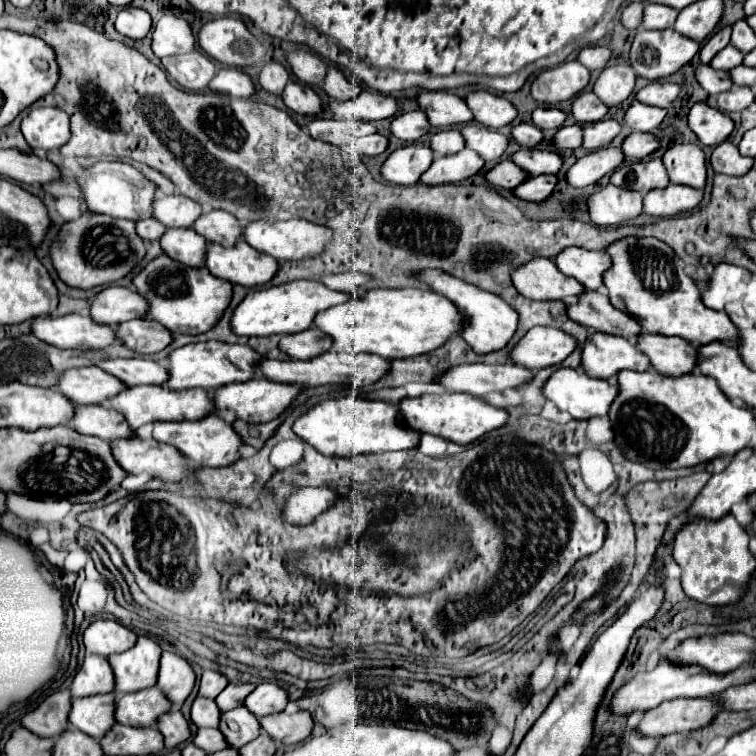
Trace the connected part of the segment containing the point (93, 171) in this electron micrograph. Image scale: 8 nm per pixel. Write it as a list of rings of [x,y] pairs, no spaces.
[[[96,162],[92,168],[86,168],[86,172],[78,176],[78,184],[82,186],[90,212],[126,218],[134,222],[152,216],[152,200],[156,196],[156,186],[148,178],[144,178],[142,172],[138,172],[126,162]]]

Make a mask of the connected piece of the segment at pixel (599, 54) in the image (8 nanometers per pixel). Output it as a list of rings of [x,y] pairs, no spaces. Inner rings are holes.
[[[588,46],[578,54],[578,62],[582,62],[590,70],[602,70],[612,56],[612,50],[606,46]]]

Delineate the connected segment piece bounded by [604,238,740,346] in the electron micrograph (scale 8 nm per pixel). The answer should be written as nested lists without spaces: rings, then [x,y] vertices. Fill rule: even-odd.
[[[622,238],[616,244],[608,246],[606,252],[612,256],[612,268],[604,274],[604,286],[608,288],[608,296],[614,308],[624,310],[628,314],[632,314],[640,326],[644,328],[644,332],[652,332],[652,334],[662,334],[662,336],[680,336],[688,342],[692,342],[694,346],[700,344],[710,344],[712,340],[716,342],[732,342],[734,346],[738,346],[740,336],[738,336],[738,328],[732,326],[732,320],[728,318],[726,312],[716,312],[704,306],[694,280],[684,272],[684,266],[678,262],[678,258],[674,258],[676,254],[672,252],[670,246],[662,244],[656,238]]]

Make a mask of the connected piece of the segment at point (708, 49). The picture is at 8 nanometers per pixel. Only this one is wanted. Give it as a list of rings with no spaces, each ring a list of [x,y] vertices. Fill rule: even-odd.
[[[726,26],[726,28],[722,28],[720,32],[716,32],[716,34],[702,46],[702,50],[700,50],[700,62],[702,62],[702,64],[710,64],[710,60],[712,60],[724,46],[728,46],[728,42],[730,42],[730,28]]]

